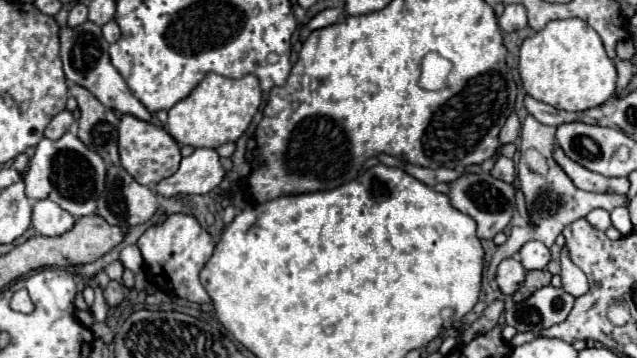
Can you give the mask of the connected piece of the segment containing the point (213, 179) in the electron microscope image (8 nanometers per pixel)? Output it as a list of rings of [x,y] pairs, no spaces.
[[[194,149],[192,155],[182,157],[180,167],[170,177],[156,183],[156,193],[172,197],[178,193],[204,195],[218,189],[224,179],[220,157],[214,149]]]

